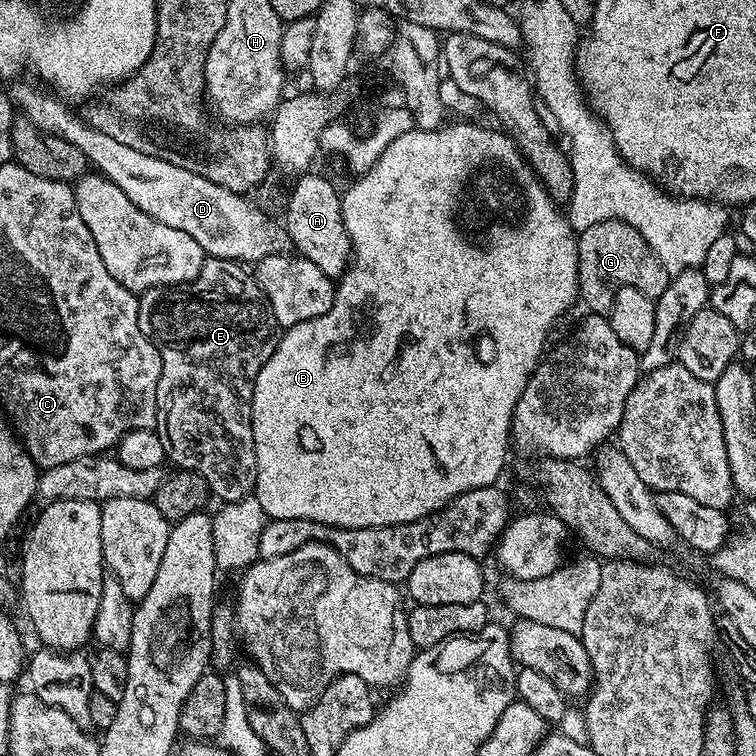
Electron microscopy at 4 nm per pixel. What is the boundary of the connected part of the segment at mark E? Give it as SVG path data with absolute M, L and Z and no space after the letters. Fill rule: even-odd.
M205 259L198 278L189 284L172 284L168 288L147 288L139 293L138 326L142 326L142 334L158 350L162 358L162 374L156 391L156 428L164 438L164 454L167 463L186 472L196 472L206 478L209 493L216 496L224 504L233 504L239 500L247 500L256 490L256 451L254 450L254 430L252 429L252 399L254 398L254 382L258 378L258 370L266 366L270 354L274 354L278 339L278 325L268 308L264 298L264 291L258 287L255 279L243 272L239 263L230 260Z

